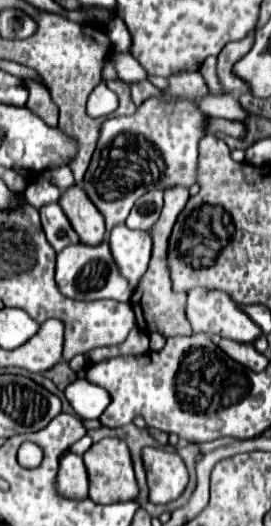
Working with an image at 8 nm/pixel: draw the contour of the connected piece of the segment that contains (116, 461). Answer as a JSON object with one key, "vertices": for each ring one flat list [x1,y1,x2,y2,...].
{"vertices":[[104,438,104,440,92,444,84,452,82,458,84,458,86,470,88,470,88,480,90,480,88,496,94,502,112,504,112,502,124,502,124,500,134,500,136,498,138,486,136,486,134,472,132,472,130,452,128,452,128,446,126,446,124,440,120,440,120,438]]}

